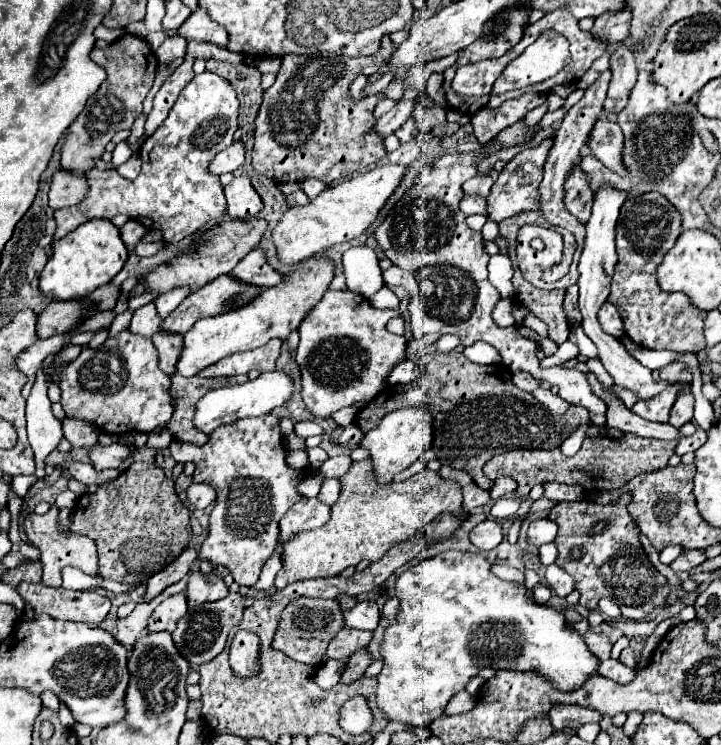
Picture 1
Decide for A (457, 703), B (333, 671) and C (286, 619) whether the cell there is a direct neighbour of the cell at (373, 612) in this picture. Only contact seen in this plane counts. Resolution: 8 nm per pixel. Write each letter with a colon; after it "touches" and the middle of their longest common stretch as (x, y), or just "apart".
A: apart
B: apart
C: touches (343, 619)

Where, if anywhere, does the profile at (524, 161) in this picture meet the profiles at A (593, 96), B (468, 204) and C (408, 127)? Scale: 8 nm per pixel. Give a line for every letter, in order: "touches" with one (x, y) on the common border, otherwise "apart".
A: touches (542, 172)
B: touches (486, 207)
C: apart

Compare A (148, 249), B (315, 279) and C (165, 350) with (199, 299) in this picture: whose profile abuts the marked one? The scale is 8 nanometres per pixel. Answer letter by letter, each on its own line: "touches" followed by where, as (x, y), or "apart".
A: apart
B: touches (225, 312)
C: touches (172, 331)

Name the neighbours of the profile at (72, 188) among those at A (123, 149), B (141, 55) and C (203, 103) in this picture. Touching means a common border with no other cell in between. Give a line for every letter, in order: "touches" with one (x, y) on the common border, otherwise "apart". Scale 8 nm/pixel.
A: apart
B: touches (72, 172)
C: touches (79, 199)

